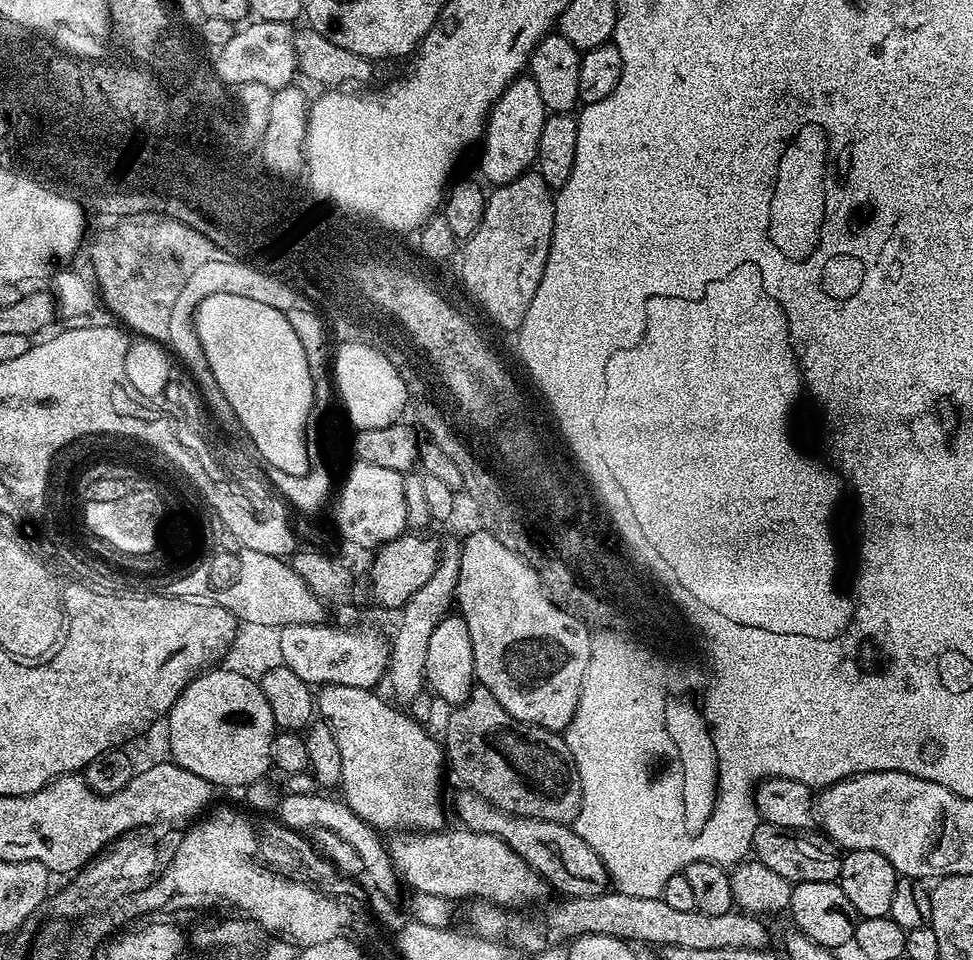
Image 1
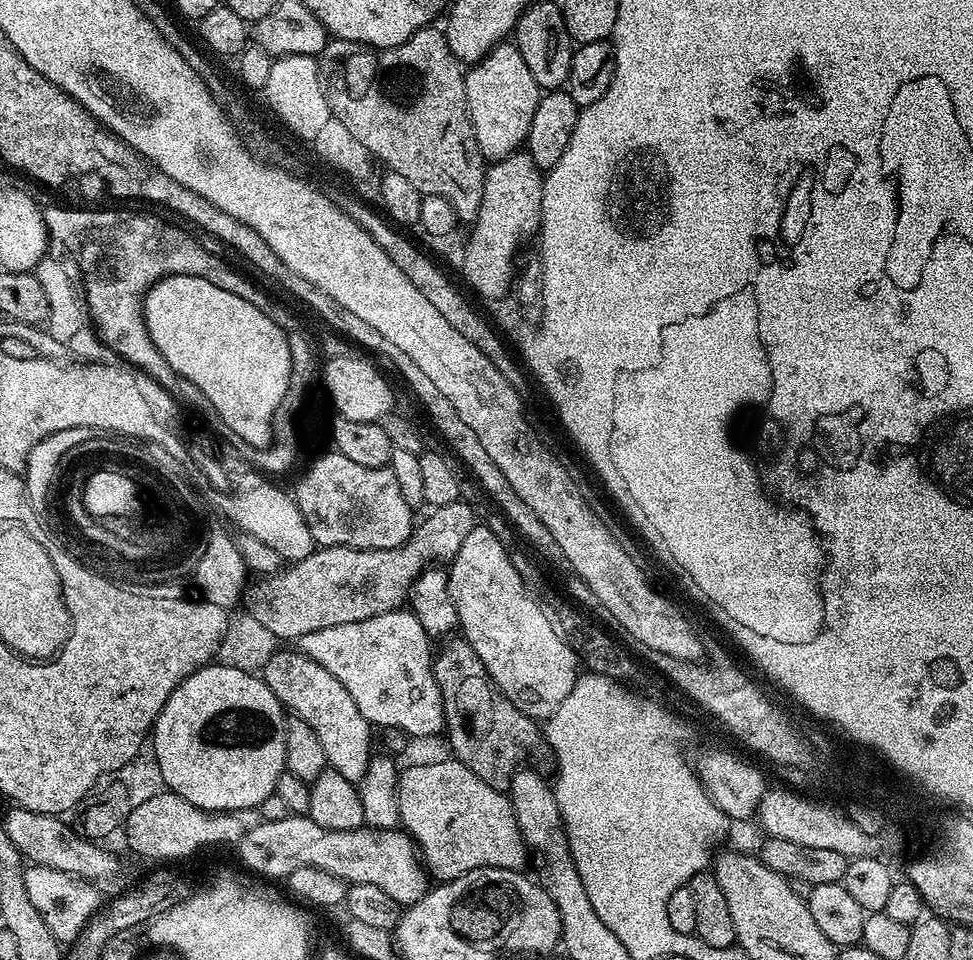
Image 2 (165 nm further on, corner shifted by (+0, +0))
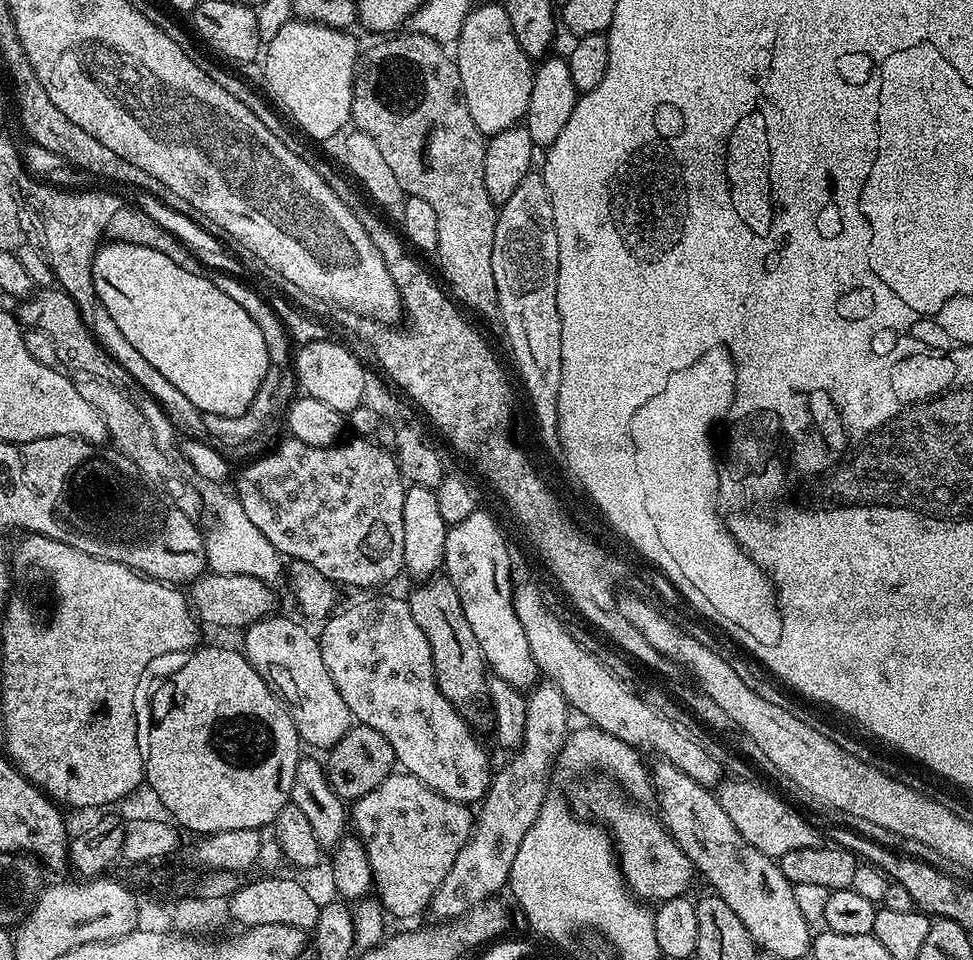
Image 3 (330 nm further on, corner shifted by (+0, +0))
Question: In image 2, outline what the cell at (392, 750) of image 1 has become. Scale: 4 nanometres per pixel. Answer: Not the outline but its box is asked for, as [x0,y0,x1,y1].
[262,650,373,782]

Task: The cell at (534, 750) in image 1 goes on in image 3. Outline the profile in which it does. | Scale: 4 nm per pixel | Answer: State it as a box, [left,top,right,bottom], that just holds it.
[406,575,490,714]

